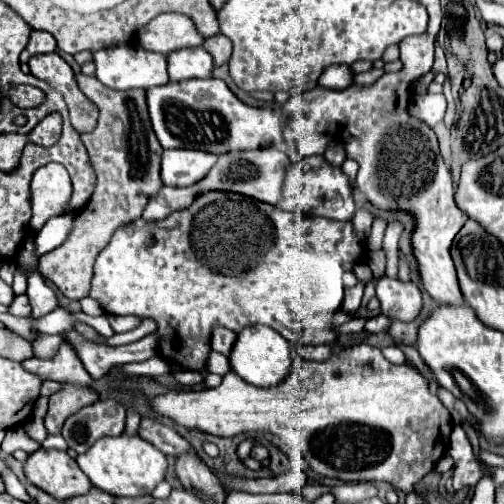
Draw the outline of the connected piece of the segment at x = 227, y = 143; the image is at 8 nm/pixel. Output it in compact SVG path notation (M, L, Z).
M186 79L146 89L146 103L154 133L164 149L200 149L216 155L228 151L260 149L282 137L284 117L280 109L256 109L244 105L224 81Z

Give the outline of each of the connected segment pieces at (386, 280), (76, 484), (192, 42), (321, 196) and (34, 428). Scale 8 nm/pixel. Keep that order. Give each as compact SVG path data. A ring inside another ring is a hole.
M382 277L376 283L376 297L380 301L380 309L390 319L402 321L402 311L406 311L404 321L412 321L420 315L422 309L422 291L414 281L400 283L390 277Z
M38 449L24 461L26 479L52 495L58 501L66 501L90 491L92 483L76 461L58 449Z
M164 13L154 17L136 31L136 41L146 51L156 51L162 55L182 47L202 45L202 37L196 33L196 25L192 25L192 21L180 13Z
M304 157L300 163L290 165L286 171L282 199L278 201L278 209L282 211L302 211L312 215L322 215L334 221L352 221L356 211L356 201L352 197L352 187L342 169L330 167L324 157Z
M32 417L32 419L28 419L28 421L24 423L24 431L26 431L32 439L36 439L36 441L40 443L44 441L44 437L47 437L48 434L43 419L38 419L37 417Z

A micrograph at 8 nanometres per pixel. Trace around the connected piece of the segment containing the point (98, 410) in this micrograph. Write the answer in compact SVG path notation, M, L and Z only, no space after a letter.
M116 399L96 401L82 407L64 421L60 435L66 439L68 447L76 453L84 453L100 437L120 435L126 427L126 409Z

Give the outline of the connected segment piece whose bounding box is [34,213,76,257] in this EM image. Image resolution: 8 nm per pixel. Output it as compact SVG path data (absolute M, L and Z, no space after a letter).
M66 213L66 215L56 215L50 217L44 227L36 233L36 245L34 249L38 251L36 257L42 257L44 253L56 249L60 243L64 243L64 239L68 237L72 225L74 225L74 213Z

